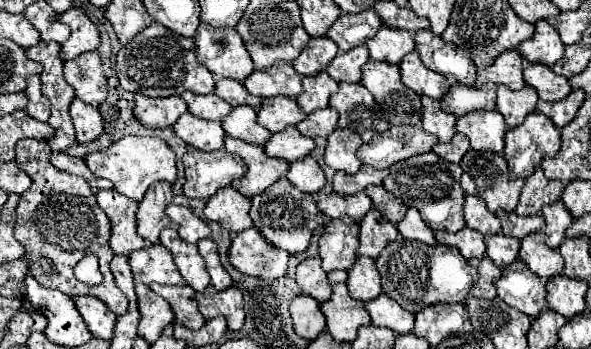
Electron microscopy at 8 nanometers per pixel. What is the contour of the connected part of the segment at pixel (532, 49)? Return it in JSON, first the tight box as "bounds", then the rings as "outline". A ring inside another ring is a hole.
{"bounds":[517,20,565,66],"outline":[[[539,20],[535,24],[533,40],[521,42],[521,46],[517,50],[521,52],[521,56],[527,62],[537,62],[537,64],[553,66],[563,56],[565,46],[563,46],[563,42],[559,38],[559,32],[549,22]]]}

